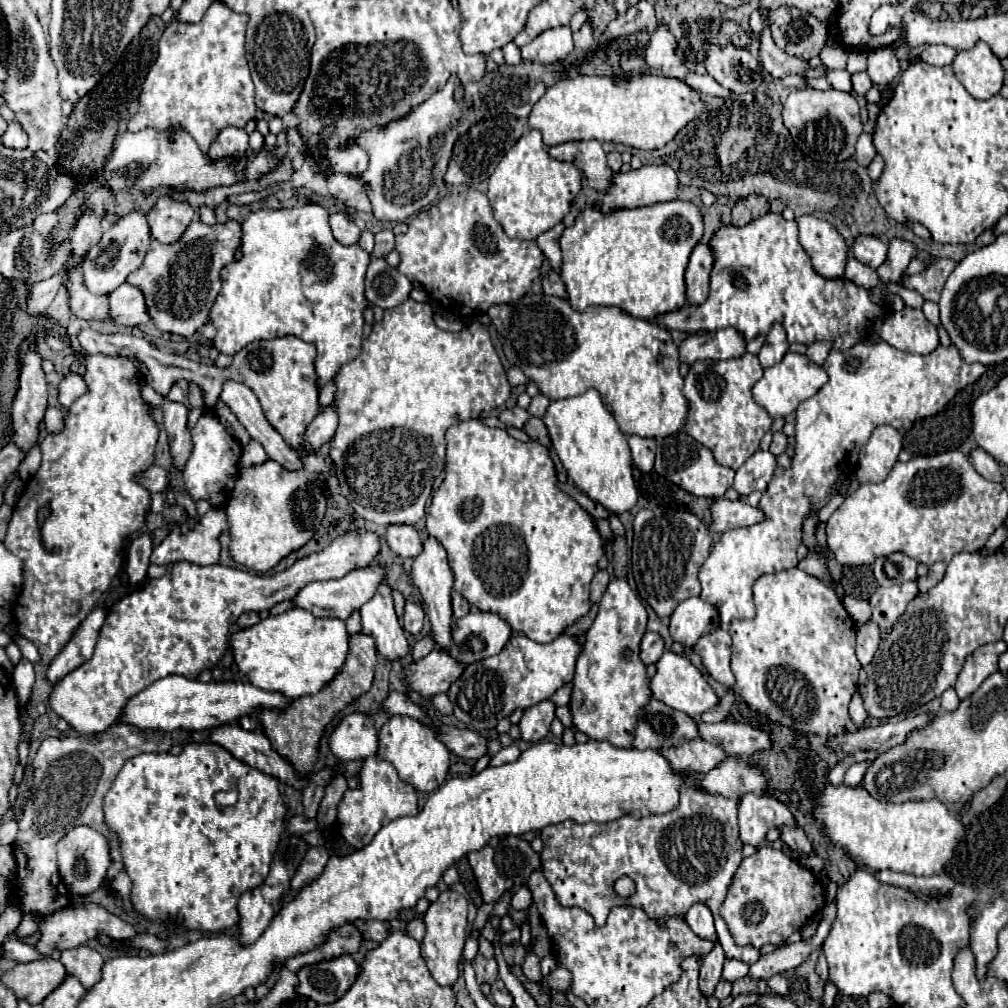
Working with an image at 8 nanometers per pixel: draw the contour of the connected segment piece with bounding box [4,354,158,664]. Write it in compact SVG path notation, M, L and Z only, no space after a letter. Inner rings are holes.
M84 354L84 364L86 364L84 380L88 384L88 392L70 406L64 432L56 436L48 434L40 442L42 466L32 478L32 482L26 484L24 494L16 502L16 508L4 538L6 548L16 552L22 558L24 584L14 604L18 634L30 640L38 648L42 656L42 664L50 664L50 660L70 640L78 624L94 608L96 598L90 598L90 596L94 592L108 590L112 576L116 576L116 572L122 566L122 554L124 554L124 546L128 538L132 538L132 534L144 526L146 514L150 510L150 492L134 480L138 472L152 466L154 446L158 440L158 428L154 424L154 418L150 410L146 408L144 398L138 392L142 368L140 364L128 358L120 358L120 356L112 358L102 354L98 356ZM40 508L50 508L54 518L48 518L50 522L46 522L40 528L32 528L34 514L38 514ZM48 530L52 532L50 548L46 546L48 540L44 540L44 534Z

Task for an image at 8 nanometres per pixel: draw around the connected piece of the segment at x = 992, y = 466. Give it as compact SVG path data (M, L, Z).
M974 448L968 456L970 456L970 462L976 468L976 472L982 474L986 480L992 480L992 482L1000 482L1002 480L1000 464L990 454L986 454L982 448Z

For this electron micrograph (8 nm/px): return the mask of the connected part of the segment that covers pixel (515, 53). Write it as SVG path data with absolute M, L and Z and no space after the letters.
M506 44L504 48L502 48L502 52L504 52L504 60L506 60L506 64L508 66L516 66L516 64L520 64L522 62L522 58L520 58L520 48L516 48L516 44Z

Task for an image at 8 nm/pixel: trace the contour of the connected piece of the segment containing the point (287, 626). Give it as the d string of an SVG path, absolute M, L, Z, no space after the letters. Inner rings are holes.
M292 608L278 616L268 616L250 628L230 634L230 648L240 674L250 684L266 692L280 692L282 696L294 700L296 696L318 692L320 688L324 688L324 684L328 684L328 680L332 680L332 676L336 676L340 664L344 664L344 656L348 654L348 632L342 620L316 618L302 608Z

